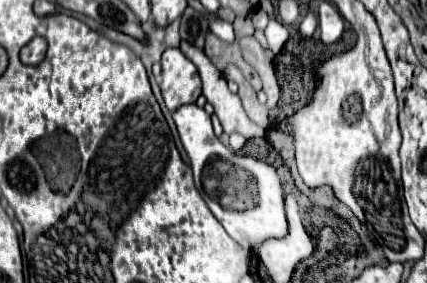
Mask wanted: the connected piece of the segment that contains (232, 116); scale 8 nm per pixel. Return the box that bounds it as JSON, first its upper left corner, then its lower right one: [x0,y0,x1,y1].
[180,40,266,138]

